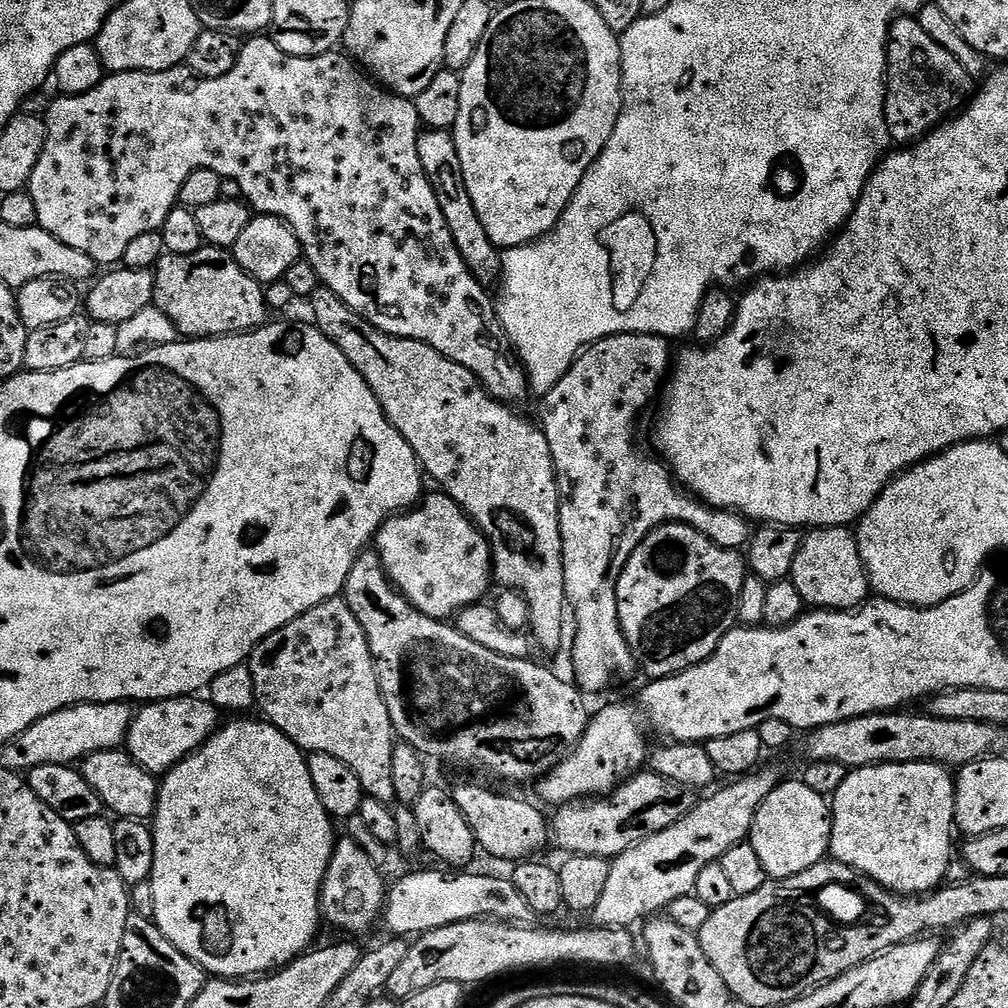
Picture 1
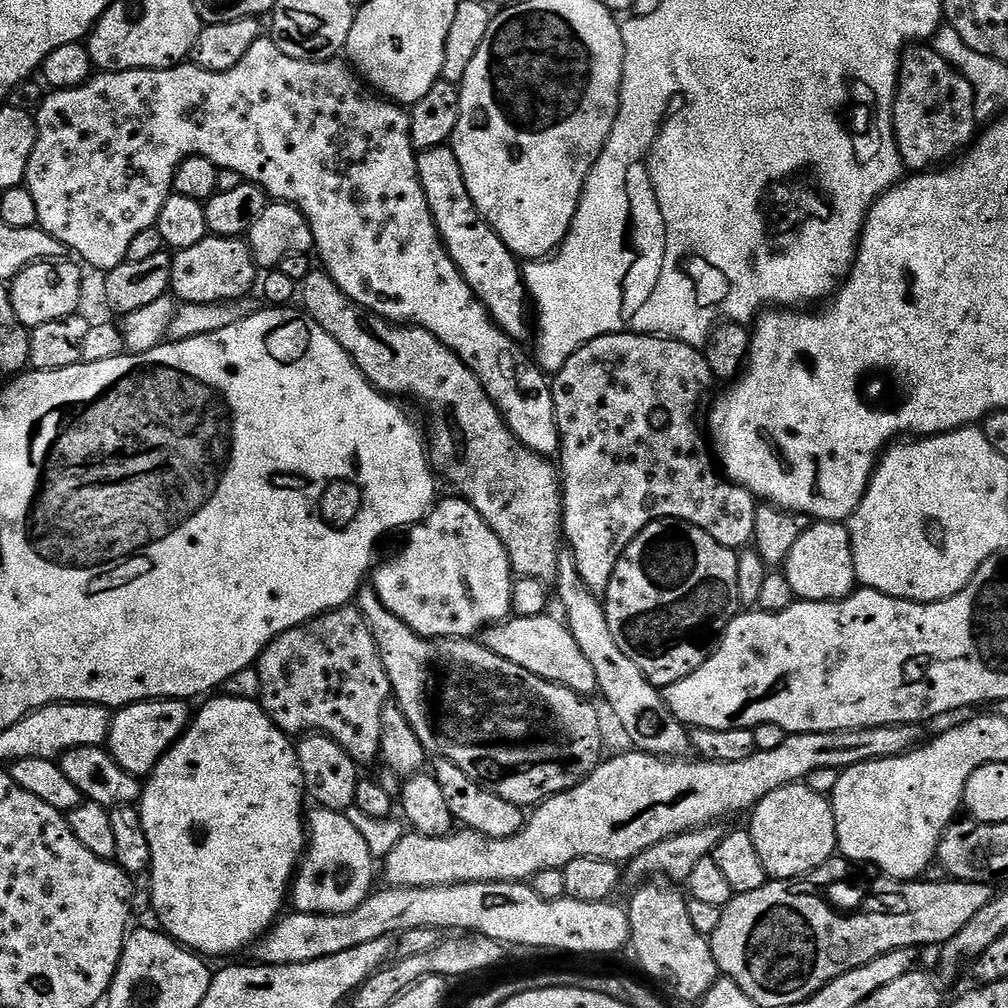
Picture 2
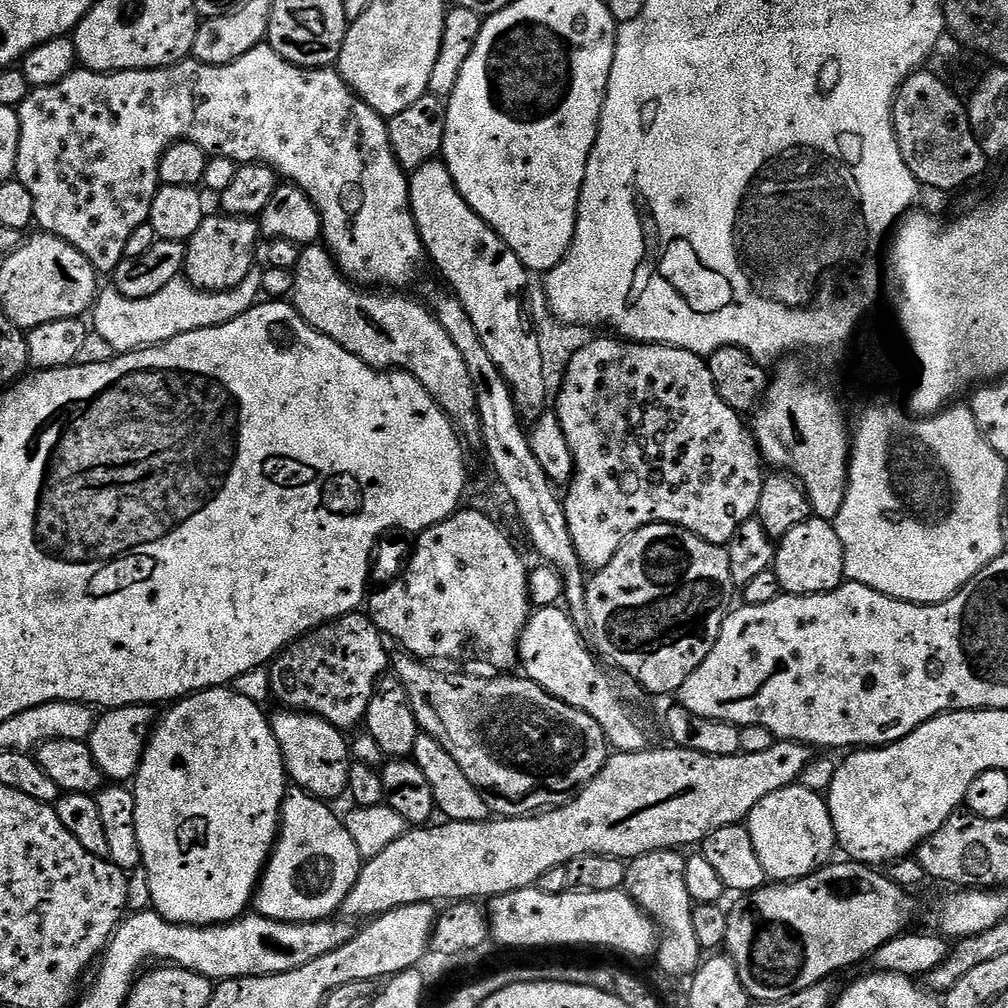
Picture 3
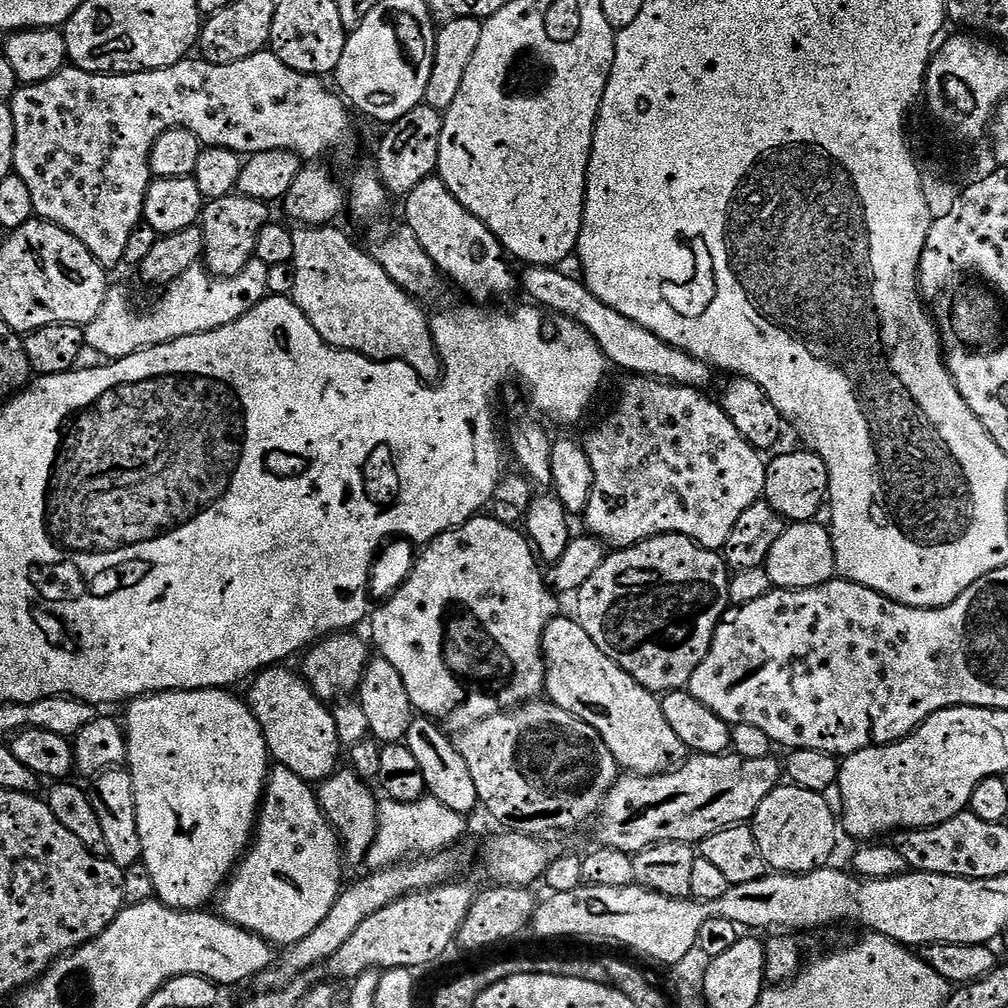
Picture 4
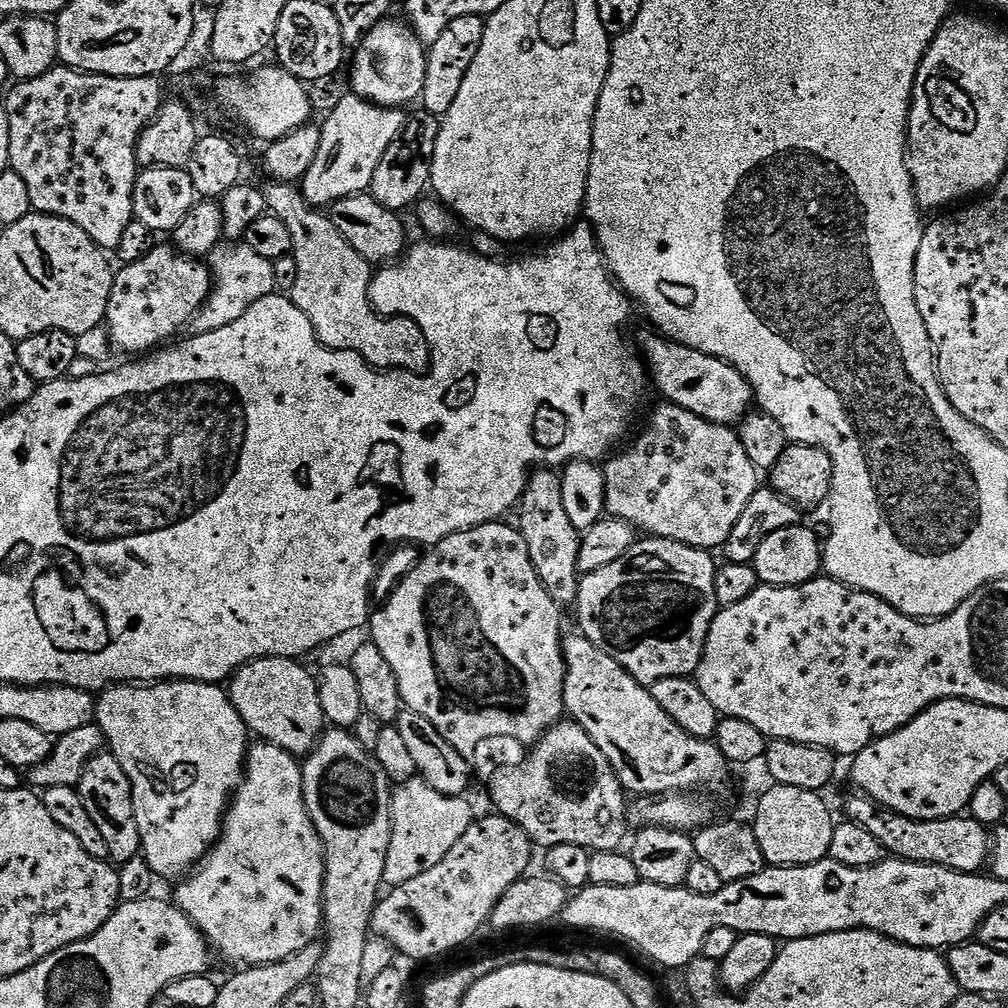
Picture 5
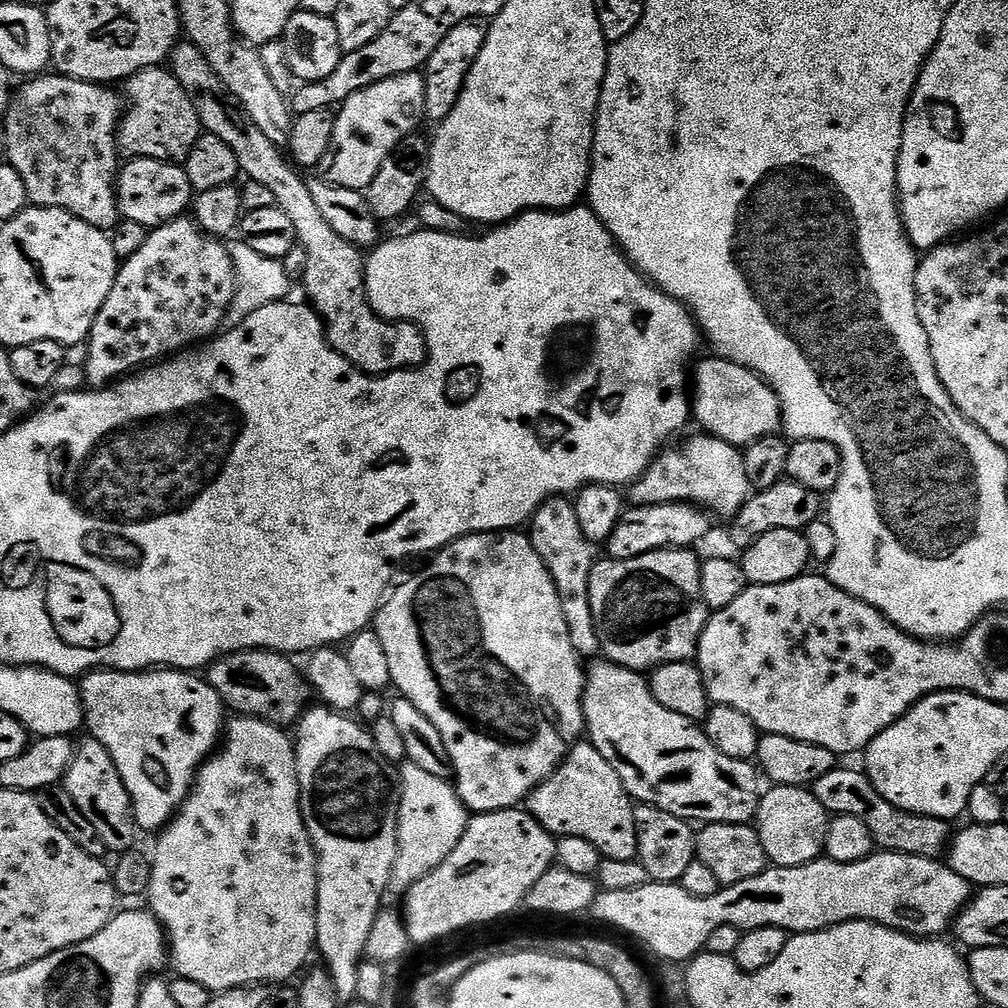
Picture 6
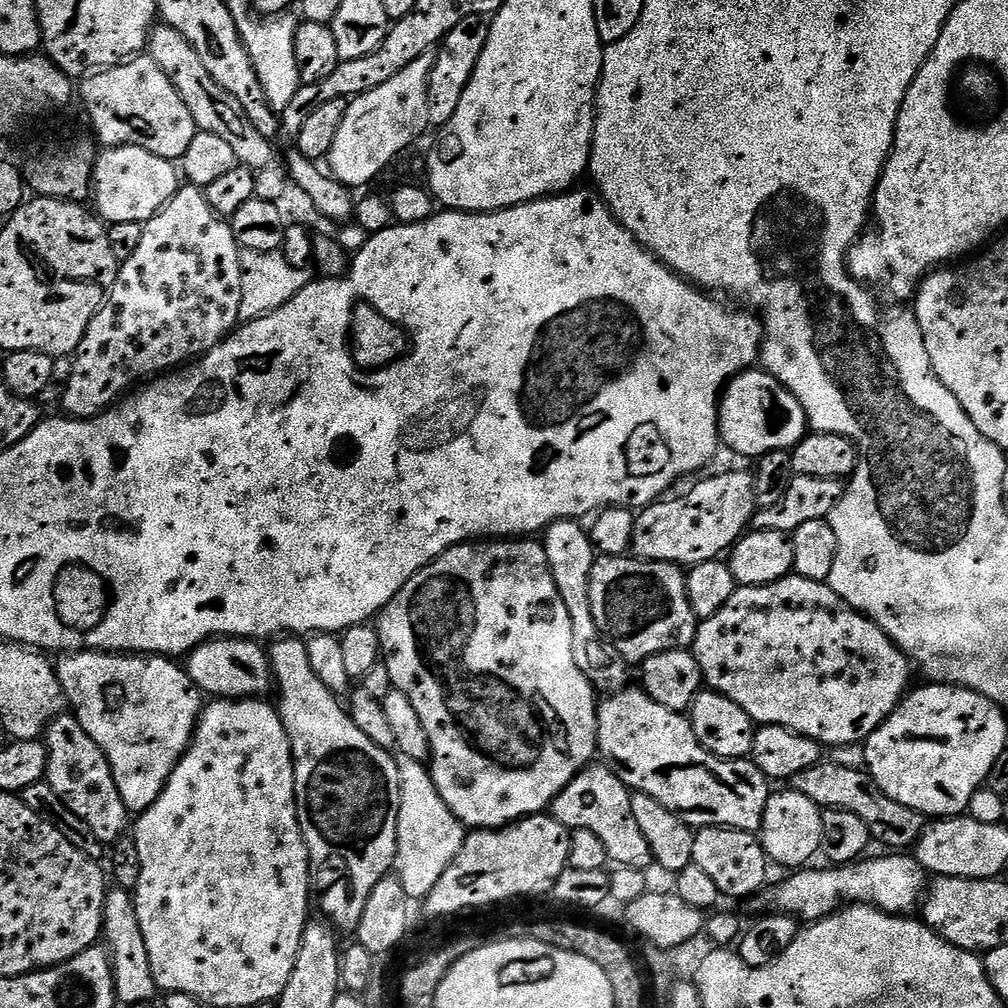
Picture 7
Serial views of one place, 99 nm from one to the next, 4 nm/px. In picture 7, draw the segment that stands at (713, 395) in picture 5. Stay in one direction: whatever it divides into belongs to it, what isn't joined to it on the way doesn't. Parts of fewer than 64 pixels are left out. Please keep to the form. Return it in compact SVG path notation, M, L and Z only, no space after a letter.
M763 370L739 372L724 385L720 398L720 438L725 449L729 448L740 456L759 458L771 452L787 452L795 448L809 431L808 415L806 410L802 410L802 402L798 402L792 391L770 373Z

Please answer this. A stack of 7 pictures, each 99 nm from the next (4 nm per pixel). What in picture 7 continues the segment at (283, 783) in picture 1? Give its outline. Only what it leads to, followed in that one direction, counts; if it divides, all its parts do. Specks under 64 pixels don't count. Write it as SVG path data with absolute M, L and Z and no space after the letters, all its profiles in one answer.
M85 650L83 652L61 655L59 660L55 665L56 676L60 679L60 685L64 687L67 703L71 705L71 707L72 704L76 707L76 709L74 709L76 721L80 723L82 730L86 730L86 734L90 734L90 738L94 738L94 742L103 750L104 757L108 759L108 765L112 767L114 782L118 786L118 794L122 794L122 802L128 807L129 813L139 814L144 812L155 802L158 798L158 794L162 794L162 790L166 786L170 774L176 769L177 762L184 756L184 752L188 748L188 743L192 740L192 735L196 733L196 723L200 721L200 713L202 711L202 693L200 689L197 688L196 683L188 677L187 671L185 671L181 665L179 668L179 666L176 665L179 663L177 663L175 659L167 656Z

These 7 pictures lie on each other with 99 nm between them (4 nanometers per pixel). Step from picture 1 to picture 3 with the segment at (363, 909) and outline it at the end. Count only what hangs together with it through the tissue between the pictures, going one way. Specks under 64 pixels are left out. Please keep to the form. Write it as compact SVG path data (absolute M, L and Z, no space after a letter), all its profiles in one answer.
M293 787L284 796L280 834L254 897L259 915L278 922L309 924L335 917L343 909L346 894L358 882L362 857L343 819L328 808L325 801L301 788Z

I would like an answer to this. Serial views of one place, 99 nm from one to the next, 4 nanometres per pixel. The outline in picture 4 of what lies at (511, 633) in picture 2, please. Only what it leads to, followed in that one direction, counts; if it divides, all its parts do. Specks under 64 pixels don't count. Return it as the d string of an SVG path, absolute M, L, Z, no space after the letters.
M557 615L546 626L542 638L547 699L574 714L574 718L582 718L582 722L594 726L625 773L661 776L680 767L690 753L666 723L657 693L642 687L618 662L606 658L594 646L594 638L582 630L579 620L568 616Z

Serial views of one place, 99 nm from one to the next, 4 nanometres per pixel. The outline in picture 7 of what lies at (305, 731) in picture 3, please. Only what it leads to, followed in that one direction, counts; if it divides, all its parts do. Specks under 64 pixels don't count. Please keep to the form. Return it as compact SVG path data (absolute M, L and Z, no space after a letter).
M226 636L213 638L200 644L194 651L187 653L186 671L201 693L222 700L238 700L241 698L264 698L274 688L272 662L267 651L259 648L252 638Z

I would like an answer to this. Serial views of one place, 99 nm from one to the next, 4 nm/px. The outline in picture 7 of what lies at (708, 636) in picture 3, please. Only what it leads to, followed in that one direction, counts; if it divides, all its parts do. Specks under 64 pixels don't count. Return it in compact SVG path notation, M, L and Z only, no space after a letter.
M601 555L594 562L590 574L590 606L594 610L594 622L598 622L598 630L622 654L629 665L639 666L646 658L654 654L662 654L670 650L691 649L696 640L698 621L690 606L688 597L688 577L685 569L678 564L654 562L653 560L637 560L627 555Z

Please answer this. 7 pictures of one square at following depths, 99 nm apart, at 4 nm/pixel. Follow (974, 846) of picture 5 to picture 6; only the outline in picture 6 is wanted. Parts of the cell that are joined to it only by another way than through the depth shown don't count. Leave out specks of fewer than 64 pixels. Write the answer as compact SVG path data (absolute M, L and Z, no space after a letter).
M837 766L830 774L822 774L822 778L818 778L814 791L818 802L822 802L829 814L858 818L858 822L864 823L866 830L870 830L877 849L911 856L940 858L949 847L949 821L898 810L890 802L886 802L882 794L878 794L878 790L868 781L863 771L855 772L852 768Z

